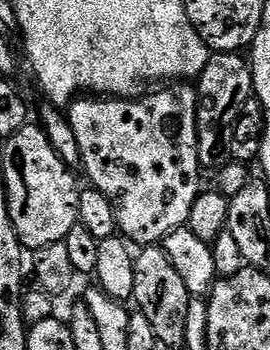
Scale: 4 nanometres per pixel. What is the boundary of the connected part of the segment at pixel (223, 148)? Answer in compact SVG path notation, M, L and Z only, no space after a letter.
M210 53L200 78L196 79L197 135L199 136L199 160L206 171L216 172L229 158L229 134L239 121L243 104L254 97L253 67L244 53Z

